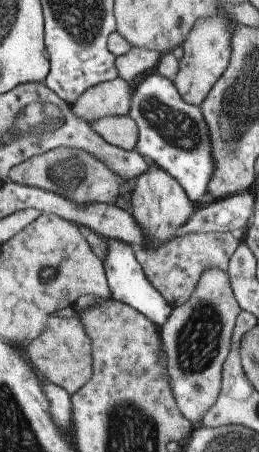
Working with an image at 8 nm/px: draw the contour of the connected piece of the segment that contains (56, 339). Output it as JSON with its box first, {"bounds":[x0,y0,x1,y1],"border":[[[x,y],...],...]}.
{"bounds":[25,313,93,396],"border":[[[79,313],[68,319],[51,315],[47,321],[47,329],[39,337],[35,337],[35,341],[31,341],[25,353],[35,371],[39,371],[57,387],[65,389],[69,396],[79,391],[93,374],[91,339],[83,329]]]}

